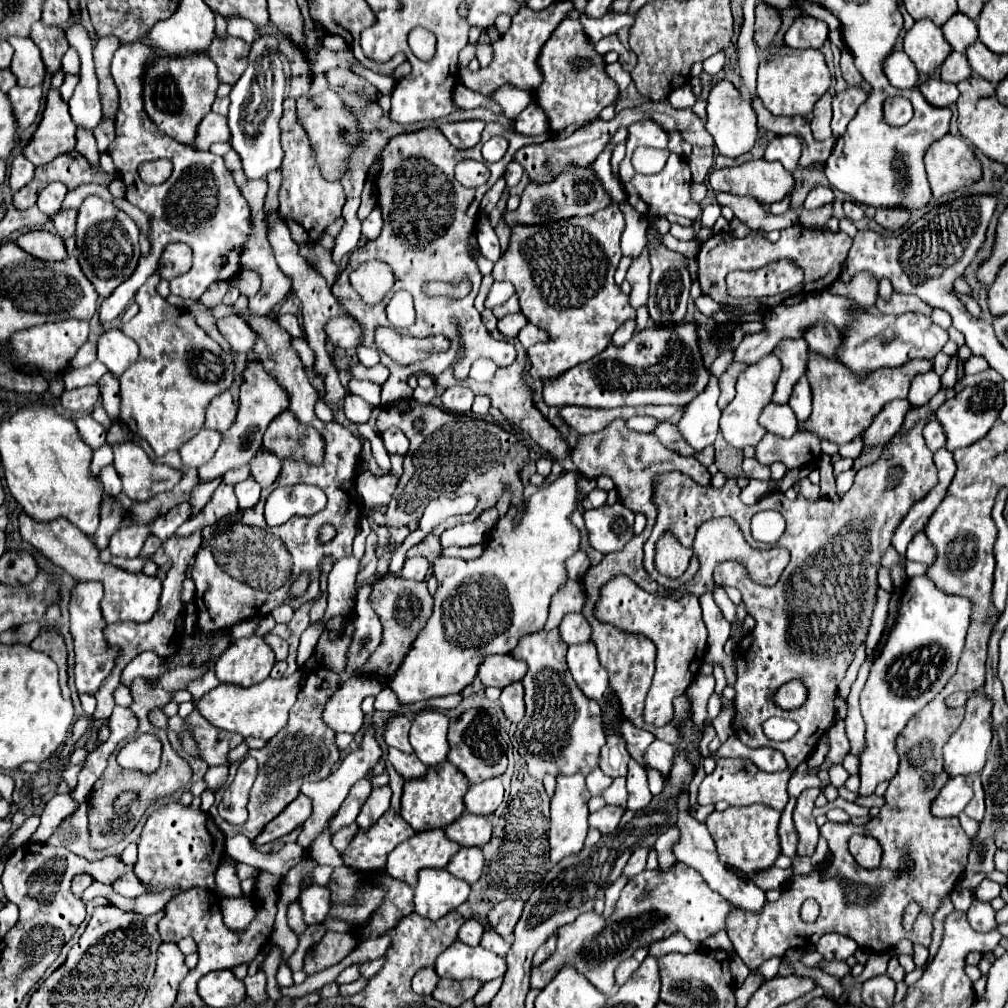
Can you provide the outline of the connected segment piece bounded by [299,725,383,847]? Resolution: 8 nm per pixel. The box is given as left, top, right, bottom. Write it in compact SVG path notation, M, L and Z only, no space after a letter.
M367 725L365 731L363 731L363 741L361 741L359 749L351 751L351 753L341 761L341 765L339 765L327 779L317 781L317 783L303 783L301 793L307 795L307 797L313 801L313 813L311 813L311 817L305 821L305 827L303 827L301 835L299 835L299 845L301 845L301 847L309 847L311 841L325 829L327 821L339 811L341 803L343 803L345 797L349 795L349 789L351 789L359 779L363 779L363 777L369 773L369 769L373 767L373 763L377 763L377 759L381 759L381 753L383 753L383 751L381 751L381 747L379 747L379 743L377 743L377 739L375 739L375 729L373 729L373 725Z

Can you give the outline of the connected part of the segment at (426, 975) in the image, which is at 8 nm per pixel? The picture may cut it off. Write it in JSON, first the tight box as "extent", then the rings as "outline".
{"extent":[413,967,439,995],"outline":[[[427,967],[425,971],[419,971],[415,977],[413,977],[413,991],[419,993],[419,995],[431,995],[431,991],[435,989],[439,977],[437,973],[433,971],[433,967]]]}

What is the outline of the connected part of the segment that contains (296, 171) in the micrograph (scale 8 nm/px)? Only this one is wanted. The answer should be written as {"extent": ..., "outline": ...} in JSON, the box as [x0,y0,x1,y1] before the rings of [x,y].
{"extent":[277,107,345,245],"outline":[[[285,107],[281,117],[281,147],[285,151],[285,163],[281,167],[283,181],[279,191],[279,209],[277,215],[287,223],[291,237],[297,245],[315,243],[323,231],[341,217],[341,209],[345,203],[345,193],[341,183],[329,183],[321,177],[321,171],[315,161],[315,151],[309,143],[309,137],[301,123],[297,121],[297,107]]]}

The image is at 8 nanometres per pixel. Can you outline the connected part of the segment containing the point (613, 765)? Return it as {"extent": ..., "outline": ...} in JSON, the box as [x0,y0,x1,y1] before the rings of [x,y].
{"extent":[599,689,631,777],"outline":[[[611,689],[607,693],[607,705],[613,705],[617,709],[617,715],[609,723],[609,727],[605,729],[607,743],[605,743],[605,747],[601,749],[601,755],[599,755],[599,769],[609,777],[621,777],[627,771],[627,763],[629,763],[631,755],[629,755],[627,747],[625,747],[625,739],[619,733],[621,707],[619,707],[619,701],[617,701],[617,697],[615,697],[615,693]]]}

